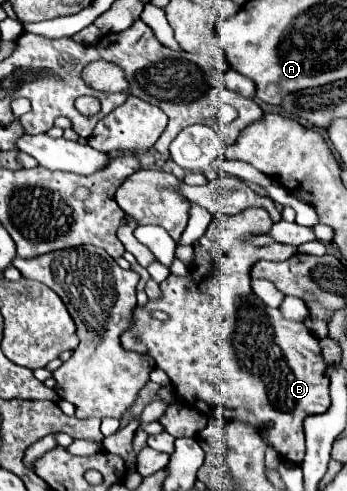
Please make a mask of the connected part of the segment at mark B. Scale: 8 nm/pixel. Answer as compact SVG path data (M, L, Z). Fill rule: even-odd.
M247 208L233 216L217 214L205 236L193 244L197 264L191 268L191 274L187 278L169 274L169 278L161 284L161 296L135 310L135 324L123 332L121 344L125 350L149 354L157 366L167 372L175 396L183 400L183 404L193 406L203 416L223 416L229 422L243 422L251 424L259 432L263 430L269 446L283 460L301 464L305 456L303 418L329 410L329 376L319 338L313 336L303 322L285 320L277 308L265 306L251 292L249 270L257 260L287 260L297 252L297 248L289 244L267 244L255 248L255 244L247 240L247 236L267 234L271 226L273 220L263 208ZM153 310L163 310L169 318L165 322L155 320L151 318Z

